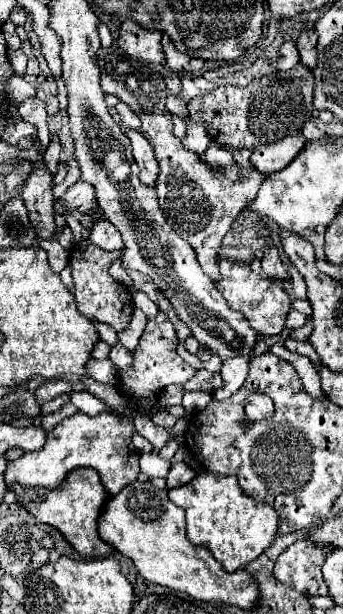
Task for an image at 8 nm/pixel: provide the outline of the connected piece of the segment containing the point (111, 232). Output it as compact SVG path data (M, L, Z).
M106 218L94 222L94 228L90 230L90 238L88 240L92 244L96 244L98 248L104 248L104 250L120 250L122 248L120 232Z

